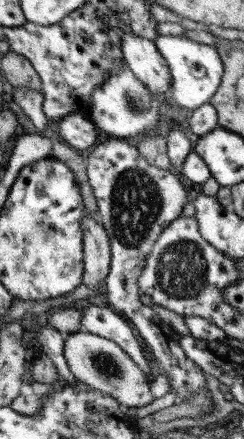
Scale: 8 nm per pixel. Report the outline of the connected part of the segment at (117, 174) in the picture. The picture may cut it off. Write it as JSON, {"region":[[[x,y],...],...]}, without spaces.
{"region":[[[110,137],[104,139],[100,144],[94,146],[94,149],[87,155],[86,160],[84,160],[84,166],[87,182],[92,189],[98,208],[97,218],[99,224],[103,227],[103,231],[106,232],[109,239],[109,272],[103,279],[107,302],[114,313],[132,324],[132,327],[138,333],[138,337],[142,338],[146,349],[152,355],[152,359],[154,359],[154,363],[156,363],[160,372],[164,372],[168,376],[170,391],[172,390],[176,394],[174,403],[183,403],[185,399],[194,396],[198,389],[206,389],[204,375],[202,375],[200,368],[182,352],[180,345],[177,343],[177,336],[158,319],[151,307],[145,306],[140,302],[138,296],[141,292],[139,291],[137,279],[143,268],[145,257],[157,240],[158,234],[171,221],[182,215],[180,212],[187,202],[186,191],[184,191],[184,187],[180,184],[173,170],[163,170],[150,165],[138,153],[134,142],[123,139]]]}

